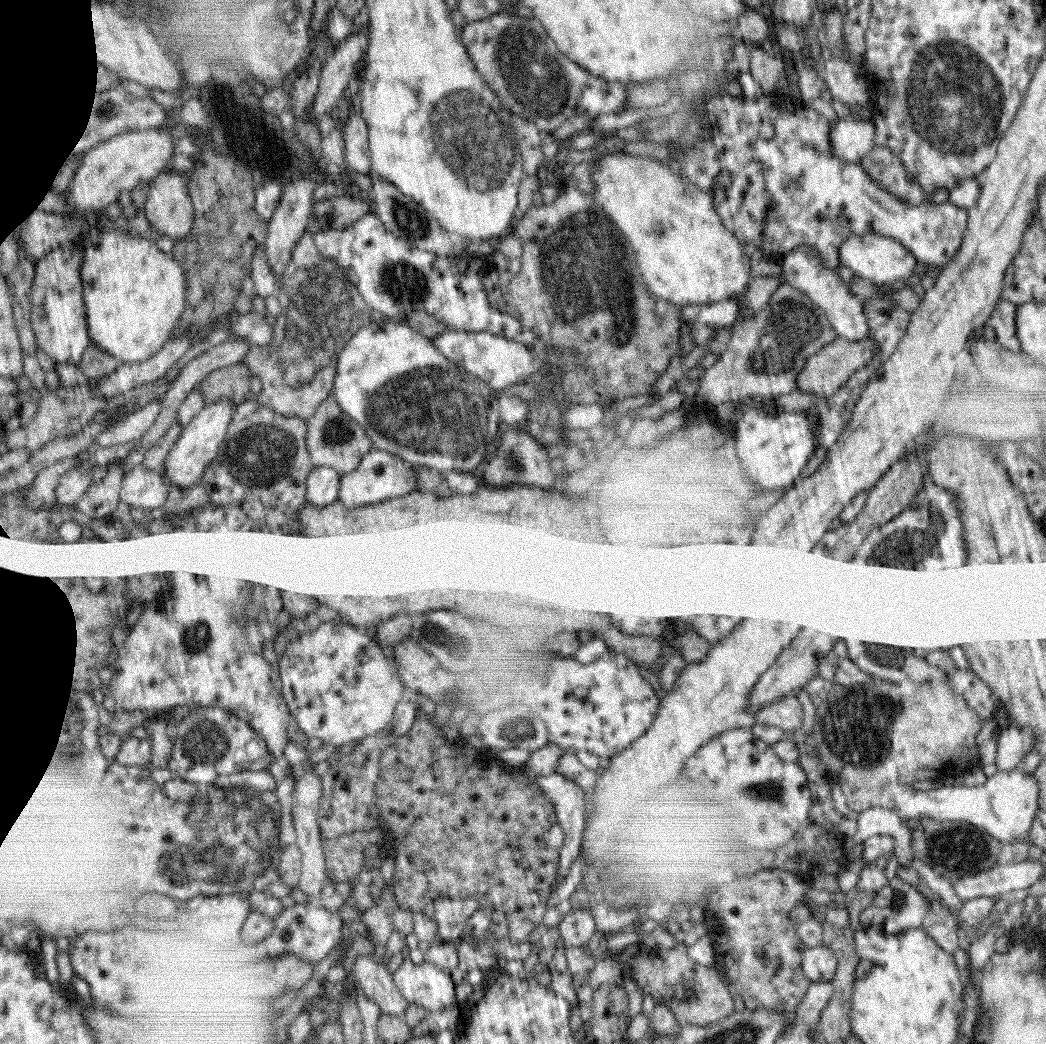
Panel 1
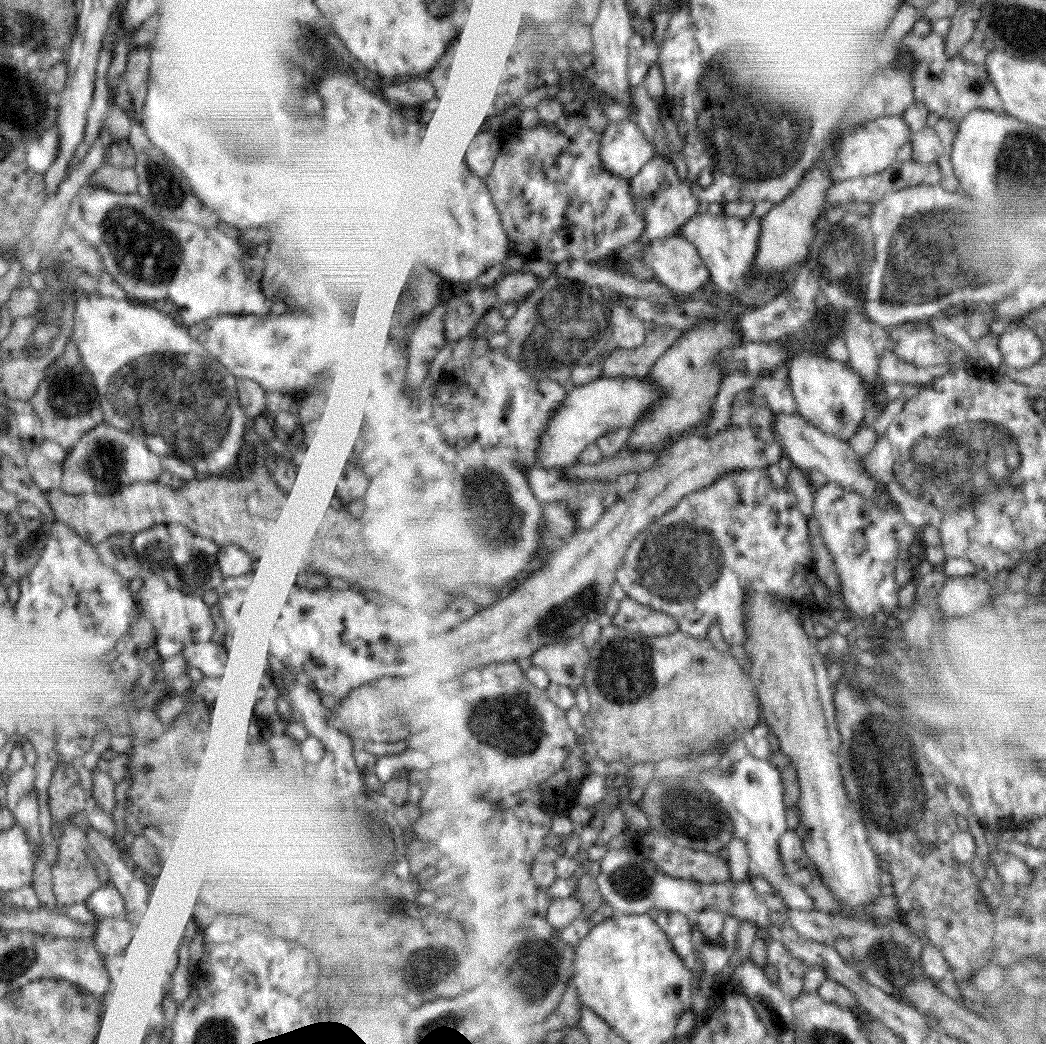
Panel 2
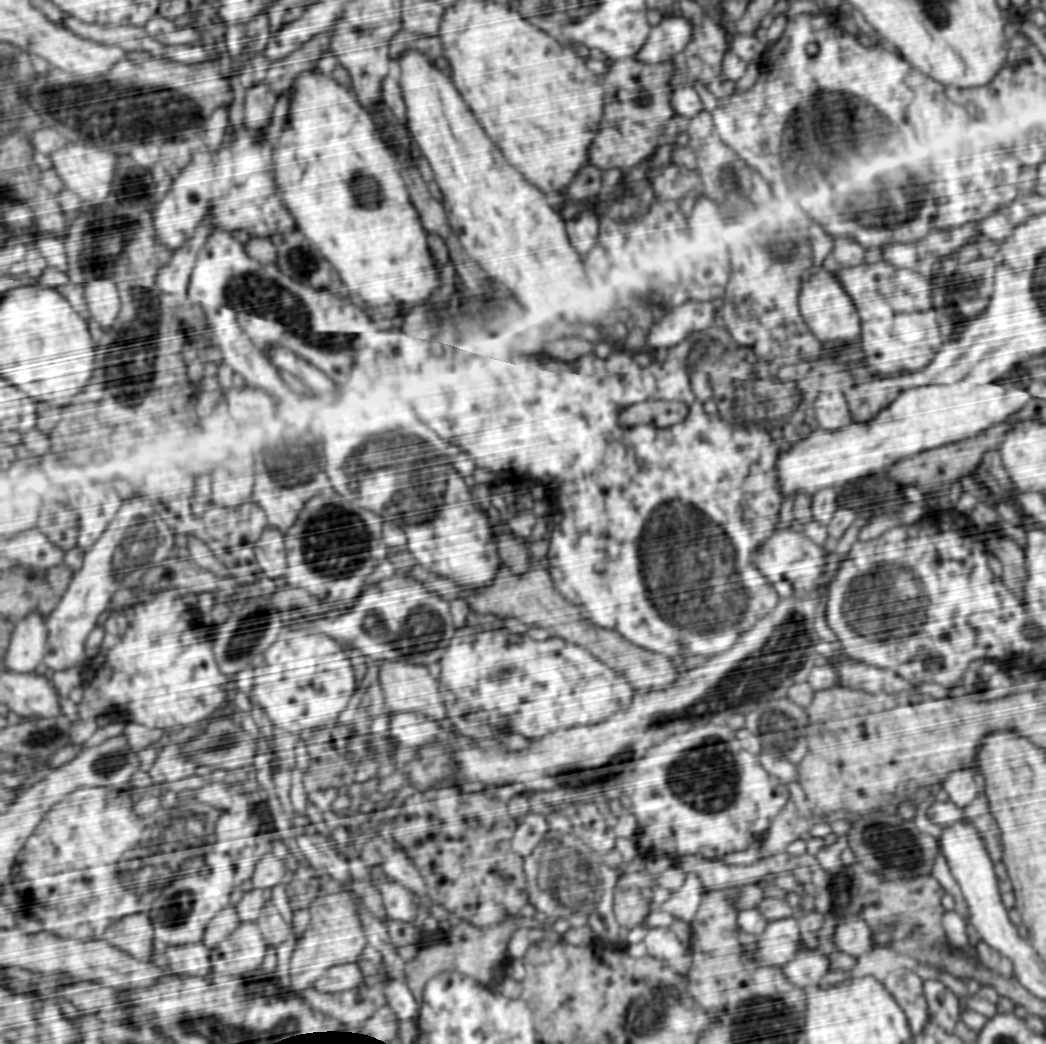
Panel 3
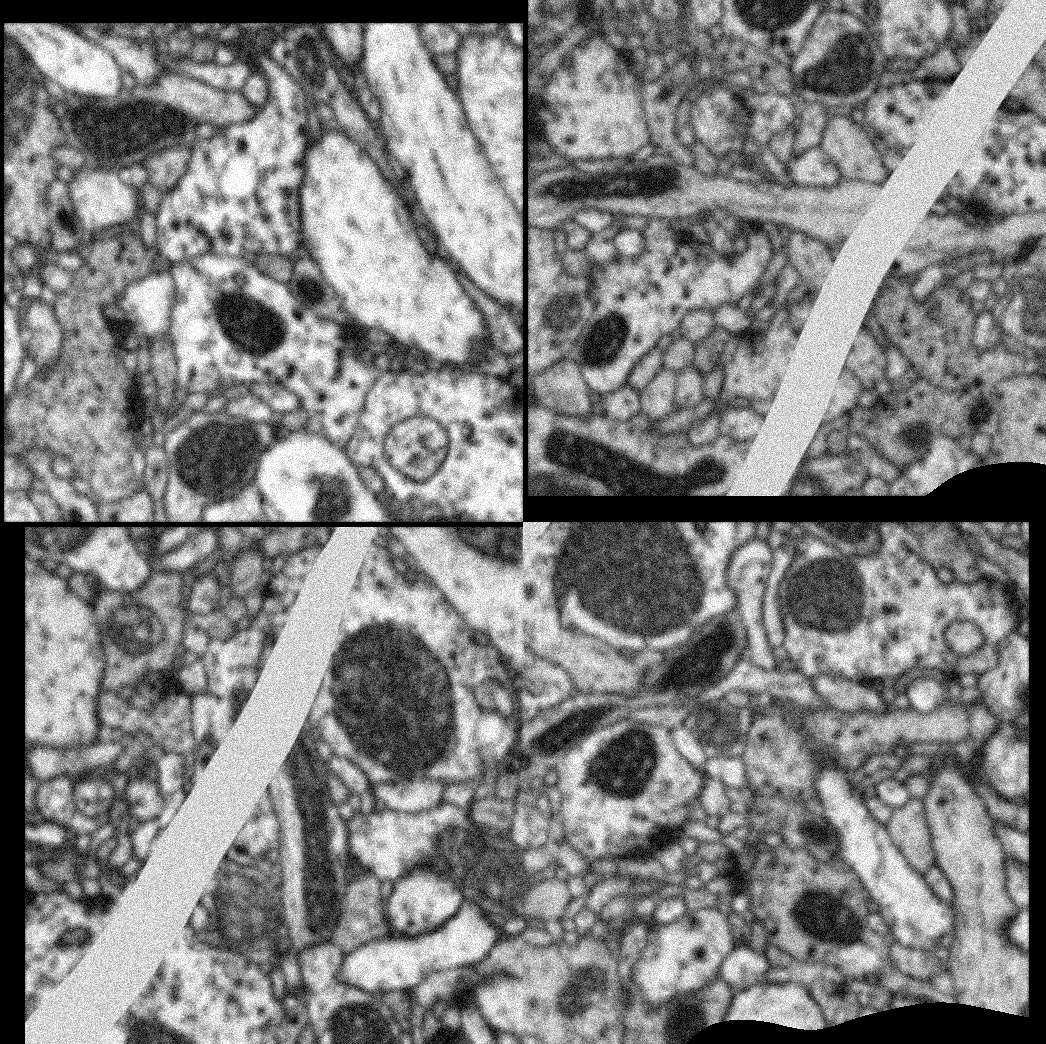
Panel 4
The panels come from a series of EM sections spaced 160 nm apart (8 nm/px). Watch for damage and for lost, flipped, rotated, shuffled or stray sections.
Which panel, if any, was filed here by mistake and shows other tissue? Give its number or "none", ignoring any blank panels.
none

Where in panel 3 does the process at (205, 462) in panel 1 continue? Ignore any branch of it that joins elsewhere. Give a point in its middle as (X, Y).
(138, 539)

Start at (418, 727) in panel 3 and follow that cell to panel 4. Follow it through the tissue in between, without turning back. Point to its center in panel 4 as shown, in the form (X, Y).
(812, 169)

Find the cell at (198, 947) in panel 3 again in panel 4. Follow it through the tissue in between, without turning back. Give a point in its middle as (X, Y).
(625, 404)

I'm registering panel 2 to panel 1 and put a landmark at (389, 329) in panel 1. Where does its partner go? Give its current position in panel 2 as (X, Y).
(133, 305)

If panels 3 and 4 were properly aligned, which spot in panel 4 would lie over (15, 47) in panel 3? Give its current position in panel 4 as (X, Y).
(11, 52)

